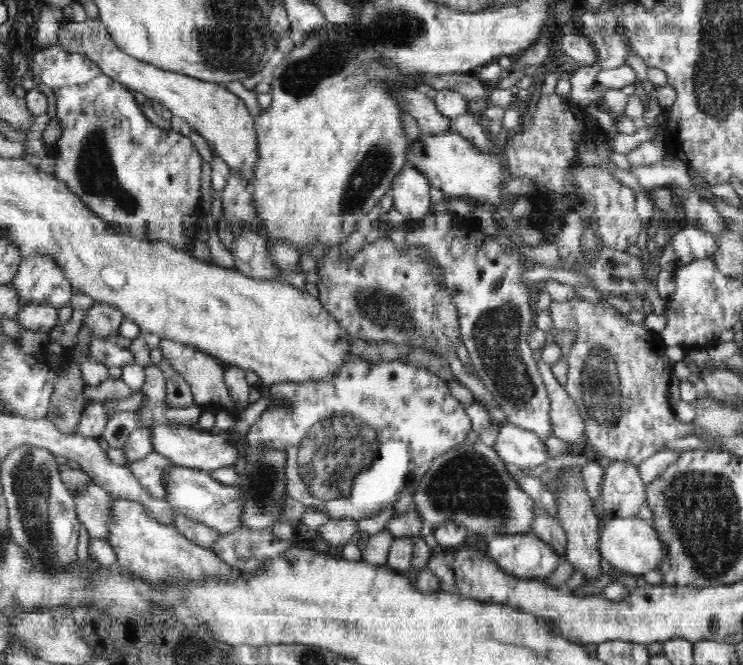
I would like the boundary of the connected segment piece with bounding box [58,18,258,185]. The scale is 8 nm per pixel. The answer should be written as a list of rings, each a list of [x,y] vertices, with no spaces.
[[[99,18],[86,19],[86,22],[63,21],[58,37],[58,45],[72,53],[86,55],[95,62],[104,74],[112,80],[123,84],[130,90],[142,92],[149,100],[156,100],[164,105],[174,116],[180,116],[188,122],[191,130],[196,130],[206,138],[209,146],[235,172],[241,172],[249,184],[254,178],[254,168],[258,162],[258,141],[256,141],[256,127],[254,117],[248,113],[244,101],[236,94],[228,91],[226,86],[215,82],[202,82],[197,78],[166,72],[156,68],[153,64],[136,60],[120,50],[110,37],[108,29]]]

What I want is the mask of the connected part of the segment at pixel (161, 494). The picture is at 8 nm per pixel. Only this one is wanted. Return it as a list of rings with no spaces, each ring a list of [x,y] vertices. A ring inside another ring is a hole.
[[[154,451],[140,460],[128,464],[128,467],[138,479],[138,484],[142,485],[150,495],[158,499],[166,499],[161,476],[166,464],[170,462],[168,457]]]

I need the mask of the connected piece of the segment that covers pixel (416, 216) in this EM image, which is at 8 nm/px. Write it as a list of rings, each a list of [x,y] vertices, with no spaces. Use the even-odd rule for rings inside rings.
[[[414,168],[402,169],[392,181],[393,207],[407,218],[418,221],[431,214],[430,181]]]

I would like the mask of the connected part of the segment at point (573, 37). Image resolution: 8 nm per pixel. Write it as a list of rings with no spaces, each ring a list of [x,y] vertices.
[[[573,23],[559,26],[562,33],[561,51],[571,56],[580,67],[591,67],[597,61],[597,52],[584,35],[576,34],[572,28]]]

